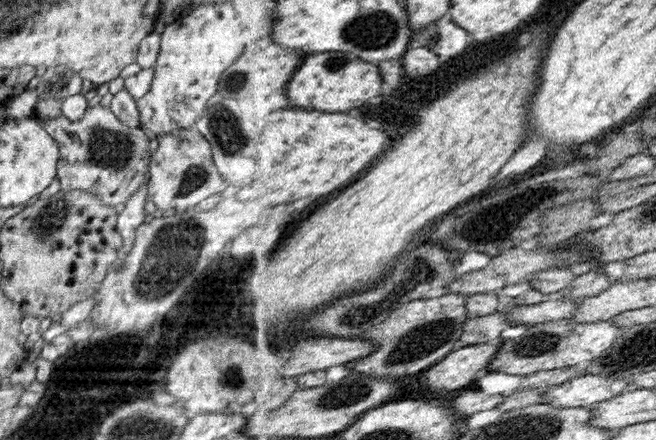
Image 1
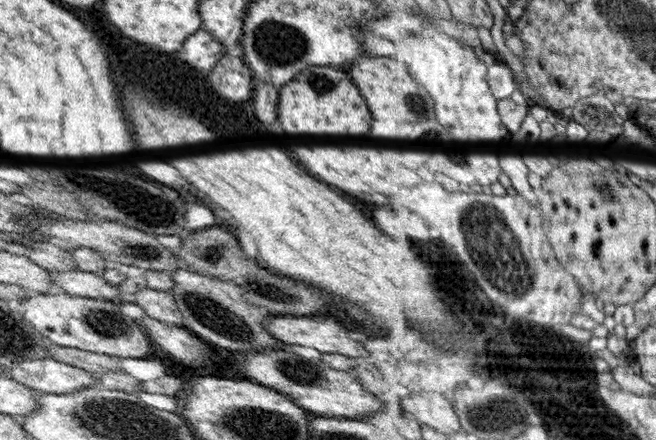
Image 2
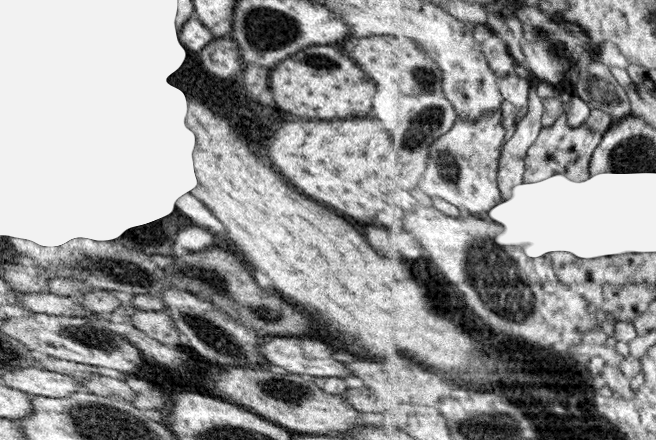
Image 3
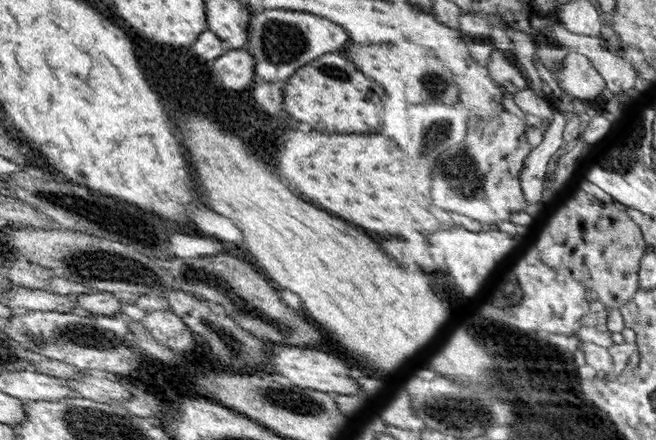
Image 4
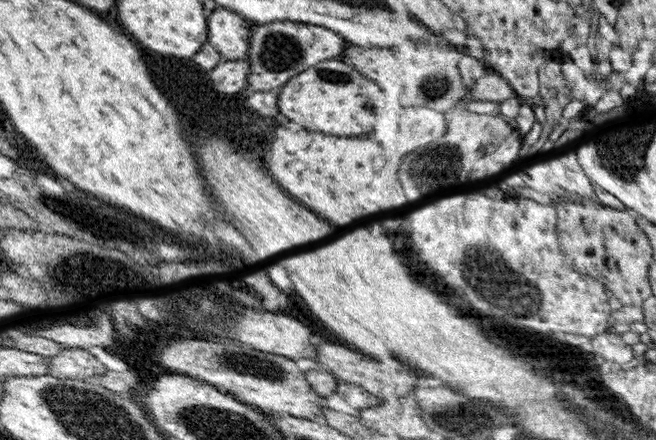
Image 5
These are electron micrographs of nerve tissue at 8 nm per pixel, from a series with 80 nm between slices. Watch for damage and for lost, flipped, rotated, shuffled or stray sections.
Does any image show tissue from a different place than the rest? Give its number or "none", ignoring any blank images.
none

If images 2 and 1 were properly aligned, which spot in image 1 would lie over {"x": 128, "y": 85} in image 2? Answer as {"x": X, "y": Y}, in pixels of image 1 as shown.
{"x": 518, "y": 69}

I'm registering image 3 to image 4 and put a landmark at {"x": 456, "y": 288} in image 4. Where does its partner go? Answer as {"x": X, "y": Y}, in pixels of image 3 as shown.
{"x": 437, "y": 274}

